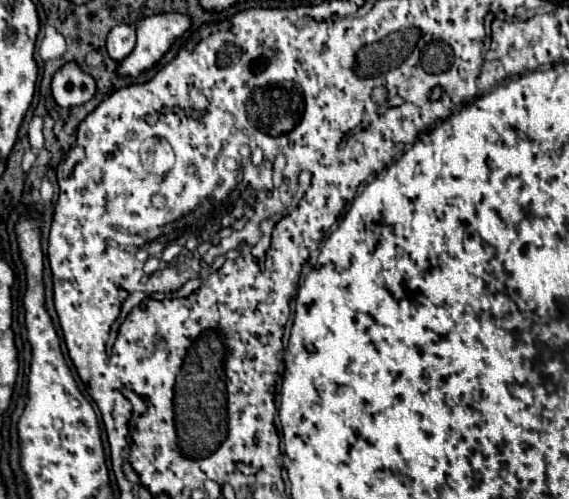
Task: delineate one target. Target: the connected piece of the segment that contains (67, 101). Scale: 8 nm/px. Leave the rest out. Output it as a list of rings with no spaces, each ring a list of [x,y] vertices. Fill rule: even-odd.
[[[78,62],[66,63],[52,78],[52,96],[62,108],[72,108],[88,102],[96,92],[94,78],[86,74]]]

